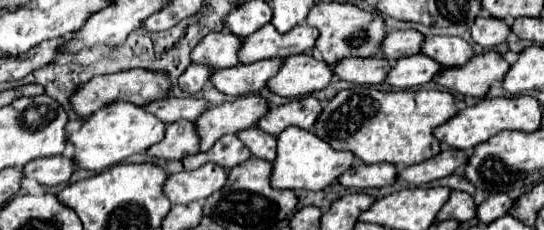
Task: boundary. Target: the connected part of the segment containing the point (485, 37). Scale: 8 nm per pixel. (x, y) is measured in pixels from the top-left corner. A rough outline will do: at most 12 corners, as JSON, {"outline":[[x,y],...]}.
{"outline":[[478,16],[470,34],[476,44],[492,48],[506,40],[504,20]]}

